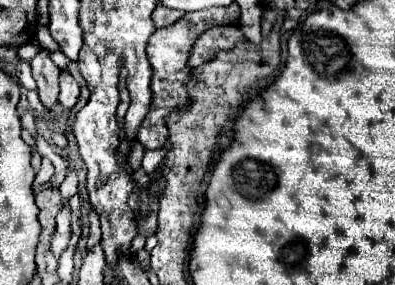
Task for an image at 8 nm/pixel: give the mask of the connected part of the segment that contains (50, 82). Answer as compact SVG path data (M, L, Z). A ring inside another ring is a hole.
M47 50L39 52L33 60L31 60L31 72L33 72L33 78L37 82L37 92L39 92L39 98L43 102L43 106L47 110L51 110L59 100L59 86L57 86L57 78L61 74L61 70L51 62L51 58L47 56Z

